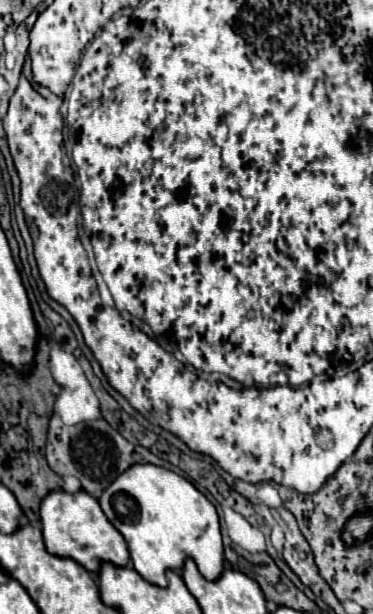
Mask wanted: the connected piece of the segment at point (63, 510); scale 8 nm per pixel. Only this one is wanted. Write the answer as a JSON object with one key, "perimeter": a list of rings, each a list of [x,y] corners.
{"perimeter":[[[52,490],[40,504],[40,522],[46,550],[50,554],[76,560],[88,572],[98,572],[102,562],[126,566],[130,560],[130,554],[126,552],[126,540],[122,540],[122,534],[106,520],[106,516],[102,516],[98,500],[84,490],[76,494],[66,490]]]}

